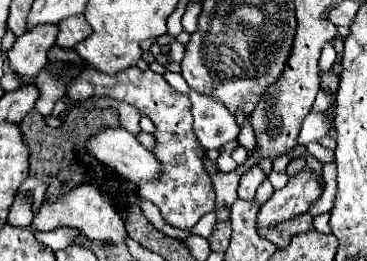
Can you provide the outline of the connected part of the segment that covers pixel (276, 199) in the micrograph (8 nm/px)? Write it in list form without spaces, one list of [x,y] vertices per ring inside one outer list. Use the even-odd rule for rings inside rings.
[[[306,166],[302,172],[292,176],[288,184],[280,190],[274,190],[272,198],[266,200],[258,210],[258,226],[272,228],[280,222],[292,220],[298,214],[310,210],[310,206],[320,196],[318,176]]]

